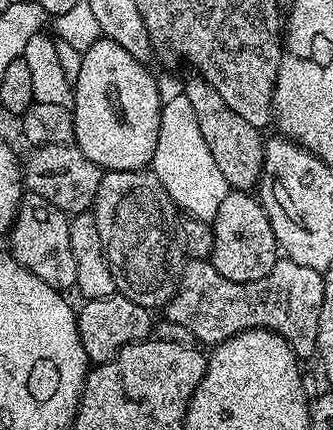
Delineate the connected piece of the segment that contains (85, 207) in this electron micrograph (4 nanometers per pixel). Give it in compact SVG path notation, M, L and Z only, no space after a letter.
M76 144L38 145L23 161L23 185L29 193L47 199L65 214L74 215L92 210L97 201L103 170L77 150Z

